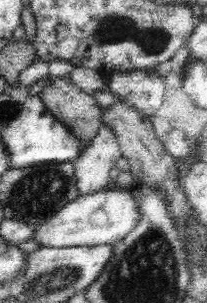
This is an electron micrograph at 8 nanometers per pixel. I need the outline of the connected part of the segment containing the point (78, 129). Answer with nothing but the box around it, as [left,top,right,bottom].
[39,75,101,149]

